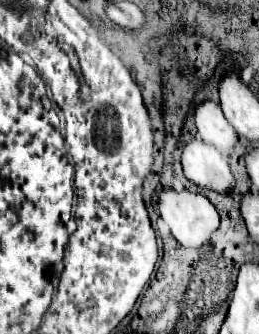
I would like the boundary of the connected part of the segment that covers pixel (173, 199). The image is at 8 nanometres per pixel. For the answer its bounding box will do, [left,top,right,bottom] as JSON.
[157,189,219,247]

